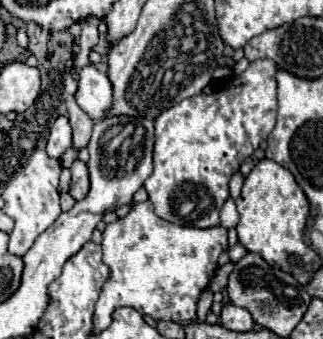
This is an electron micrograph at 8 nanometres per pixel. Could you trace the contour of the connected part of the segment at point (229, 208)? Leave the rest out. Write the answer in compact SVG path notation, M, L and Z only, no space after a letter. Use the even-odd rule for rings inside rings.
M227 199L227 203L223 205L223 209L221 209L221 225L225 227L225 229L231 229L231 227L235 227L239 223L239 213L237 213L237 209L235 209L235 201L233 199Z

